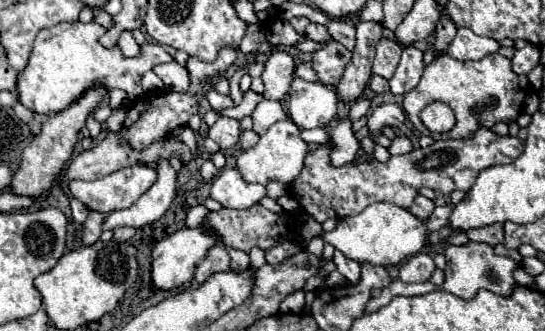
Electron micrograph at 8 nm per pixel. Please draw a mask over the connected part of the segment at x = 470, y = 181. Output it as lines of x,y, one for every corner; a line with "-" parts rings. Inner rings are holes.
481,126
471,138
437,140
425,150
413,150
405,156
393,156
387,164
369,160
375,146
371,138
365,138
361,146
365,148
363,160
359,164
347,164
343,168
331,166
331,146
327,144
317,146
307,154
303,172
291,184
291,196
317,222
325,222
327,218
345,218
359,214
373,202
393,202
401,208
409,208
417,190
423,186
443,196
449,196
449,192
453,190
467,192
475,184
475,178
481,170
495,164
509,164
523,152
523,142
519,138
499,136
485,126

